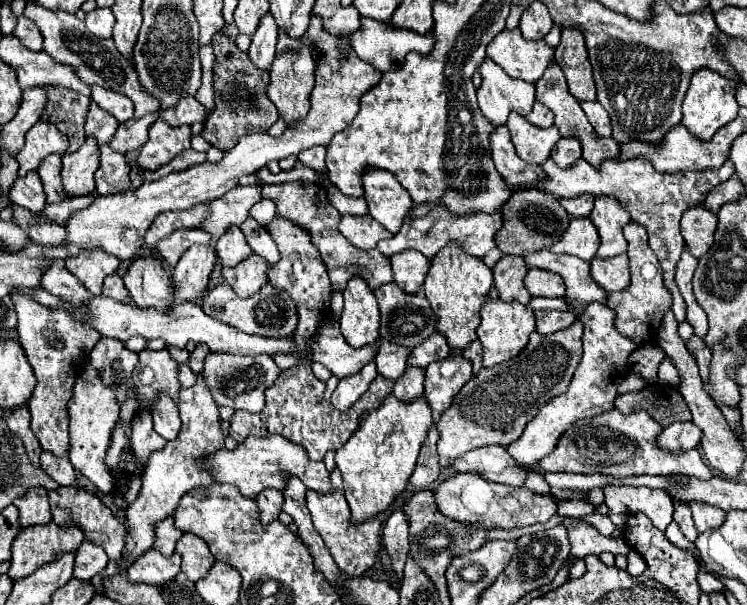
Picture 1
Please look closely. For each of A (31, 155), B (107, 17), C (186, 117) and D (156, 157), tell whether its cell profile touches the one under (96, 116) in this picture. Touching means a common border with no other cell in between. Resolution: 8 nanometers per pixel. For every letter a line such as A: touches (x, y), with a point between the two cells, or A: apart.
A: apart
B: apart
C: apart
D: apart

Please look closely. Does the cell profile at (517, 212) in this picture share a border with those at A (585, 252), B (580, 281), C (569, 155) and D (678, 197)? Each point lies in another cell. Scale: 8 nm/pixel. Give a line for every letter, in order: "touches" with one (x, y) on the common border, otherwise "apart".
A: touches (563, 233)
B: touches (536, 249)
C: apart
D: touches (544, 191)

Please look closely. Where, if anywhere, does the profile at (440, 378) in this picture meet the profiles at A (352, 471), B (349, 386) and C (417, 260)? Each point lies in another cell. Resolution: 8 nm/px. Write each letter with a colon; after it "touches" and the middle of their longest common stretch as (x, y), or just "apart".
A: touches (429, 405)
B: apart
C: apart

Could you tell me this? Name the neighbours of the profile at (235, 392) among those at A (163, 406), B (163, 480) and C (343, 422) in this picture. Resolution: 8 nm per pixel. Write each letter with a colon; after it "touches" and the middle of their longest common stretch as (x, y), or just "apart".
A: apart
B: touches (208, 390)
C: touches (263, 396)

